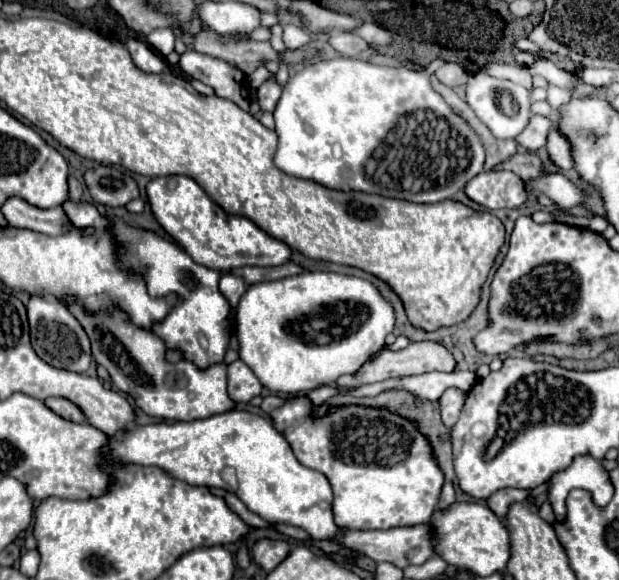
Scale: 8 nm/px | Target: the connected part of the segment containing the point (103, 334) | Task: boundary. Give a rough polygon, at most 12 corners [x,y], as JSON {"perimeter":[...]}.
{"perimeter":[[65,302],[93,358],[149,416],[229,412],[227,366],[165,360],[117,306]]}

